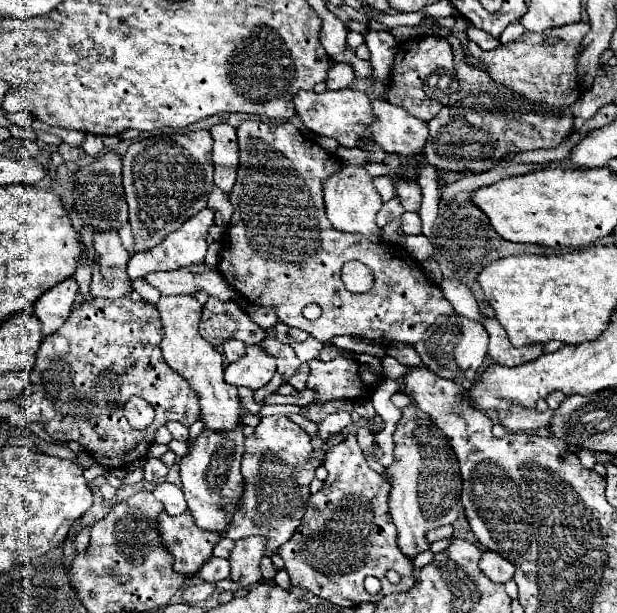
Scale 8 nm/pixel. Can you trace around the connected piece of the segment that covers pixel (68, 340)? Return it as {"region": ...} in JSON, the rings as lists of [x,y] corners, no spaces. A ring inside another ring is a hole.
{"region":[[[94,298],[92,302],[78,304],[68,320],[54,332],[52,336],[46,336],[36,368],[30,372],[30,386],[22,396],[16,398],[16,402],[22,406],[22,412],[26,418],[44,422],[46,432],[60,442],[78,442],[82,448],[86,448],[88,454],[92,454],[98,464],[104,468],[118,468],[126,466],[146,458],[148,448],[154,444],[154,432],[170,422],[178,420],[184,426],[190,426],[198,420],[198,398],[194,390],[186,384],[182,376],[178,376],[164,360],[160,352],[162,342],[162,322],[158,320],[158,310],[148,302],[132,302],[130,298]],[[130,396],[142,396],[152,404],[156,410],[156,418],[152,426],[144,430],[134,430],[128,420],[124,418],[122,406],[126,398]]]}

